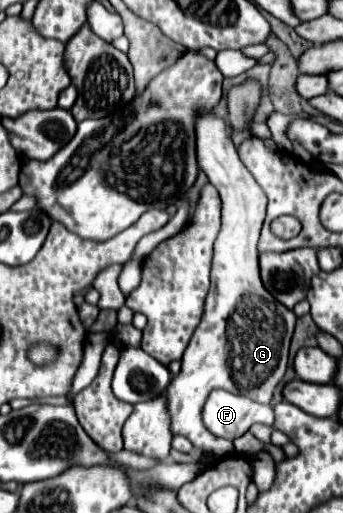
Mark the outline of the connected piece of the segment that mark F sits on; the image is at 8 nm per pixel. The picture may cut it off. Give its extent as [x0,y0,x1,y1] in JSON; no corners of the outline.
[203,390,275,440]

